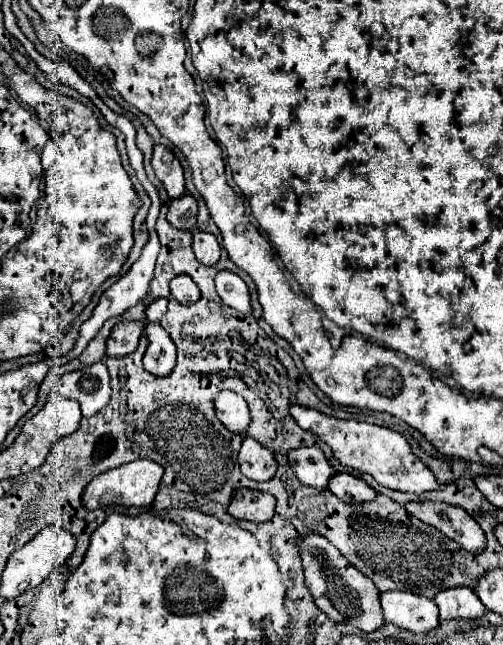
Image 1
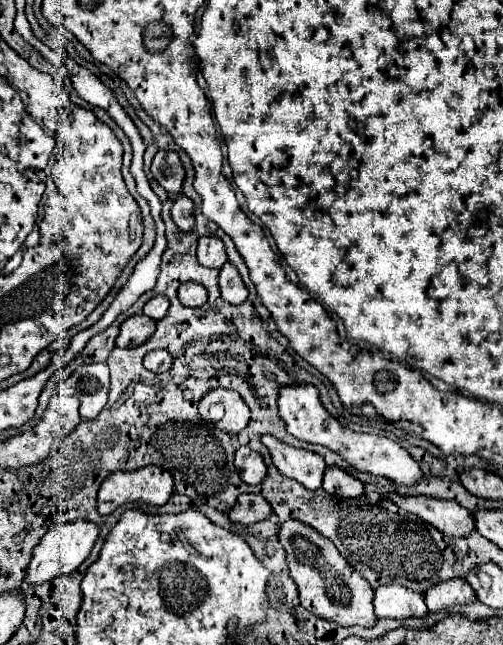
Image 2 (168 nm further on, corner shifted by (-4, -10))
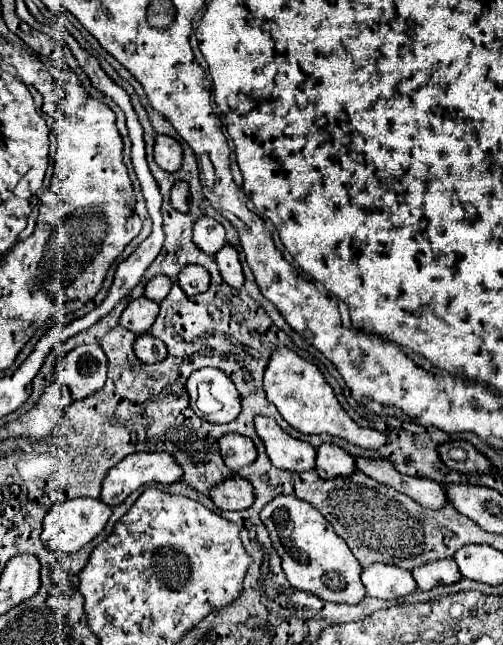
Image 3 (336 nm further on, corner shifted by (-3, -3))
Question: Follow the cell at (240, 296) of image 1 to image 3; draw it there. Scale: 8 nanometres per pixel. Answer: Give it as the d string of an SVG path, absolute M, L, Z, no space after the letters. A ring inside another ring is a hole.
M225 244L217 254L215 260L219 264L221 276L223 280L233 286L233 288L241 288L243 286L243 270L241 270L241 262L239 262L239 254L237 248L231 244Z

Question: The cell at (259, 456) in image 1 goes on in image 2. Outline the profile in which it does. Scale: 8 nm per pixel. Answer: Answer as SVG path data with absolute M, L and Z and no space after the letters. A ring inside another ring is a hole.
M238 447L234 465L240 473L240 479L248 485L258 485L266 477L266 463L264 463L262 455L258 455L256 451L252 451L248 447Z

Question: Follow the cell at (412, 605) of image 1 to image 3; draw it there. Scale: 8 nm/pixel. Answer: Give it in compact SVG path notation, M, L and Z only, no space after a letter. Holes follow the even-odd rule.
M371 564L369 568L363 568L361 582L367 588L369 596L383 600L401 598L417 588L409 570L389 564Z

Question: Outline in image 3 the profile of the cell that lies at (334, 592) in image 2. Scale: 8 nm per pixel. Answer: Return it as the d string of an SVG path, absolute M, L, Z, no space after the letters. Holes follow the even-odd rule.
M281 494L265 504L261 510L261 522L269 530L273 548L281 556L283 572L293 588L311 592L329 602L359 604L363 600L365 586L359 578L361 564L317 508L297 496Z

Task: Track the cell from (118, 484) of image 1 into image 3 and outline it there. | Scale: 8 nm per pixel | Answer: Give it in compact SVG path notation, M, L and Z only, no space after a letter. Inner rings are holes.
M135 452L123 458L115 468L111 468L103 480L103 490L101 490L101 500L109 506L121 504L131 492L135 492L141 486L153 486L153 484L173 484L183 476L181 466L171 454L163 452Z

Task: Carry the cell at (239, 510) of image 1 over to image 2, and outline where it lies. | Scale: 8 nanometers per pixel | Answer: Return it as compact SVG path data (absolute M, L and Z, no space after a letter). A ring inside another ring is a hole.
M248 493L248 495L238 497L238 501L230 509L228 517L230 517L230 521L240 523L240 525L252 525L252 523L258 523L262 519L268 519L272 513L274 511L272 511L270 503L262 495Z

